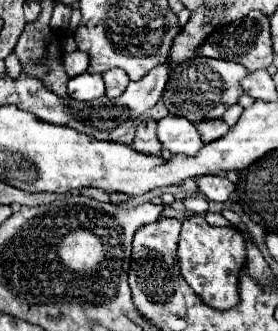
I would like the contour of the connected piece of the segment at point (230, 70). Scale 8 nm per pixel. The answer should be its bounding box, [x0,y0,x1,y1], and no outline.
[162,56,248,124]

